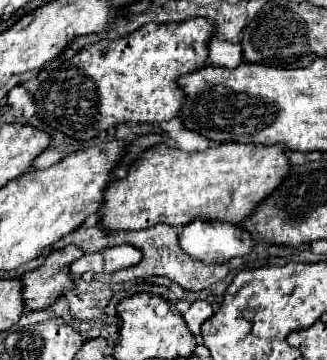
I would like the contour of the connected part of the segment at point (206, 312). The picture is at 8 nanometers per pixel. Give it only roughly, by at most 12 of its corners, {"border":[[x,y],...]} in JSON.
{"border":[[195,301],[183,315],[195,337],[201,335],[201,325],[215,315],[205,301]]}

